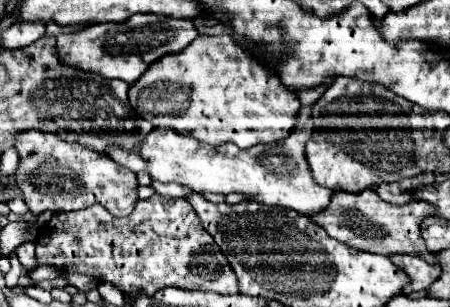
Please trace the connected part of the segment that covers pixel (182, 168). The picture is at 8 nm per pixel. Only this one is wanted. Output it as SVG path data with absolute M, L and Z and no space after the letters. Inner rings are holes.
M153 131L143 137L143 141L135 147L135 151L111 147L109 155L113 157L113 161L125 165L131 171L147 169L153 179L163 183L177 181L181 185L191 187L197 193L221 193L221 195L241 193L245 195L245 199L257 201L261 205L285 207L299 211L307 217L313 217L329 207L333 191L313 181L309 173L309 163L305 161L307 139L309 139L307 131L297 131L295 139L255 145L247 151L241 151L233 143L209 147L205 143L193 141L193 137Z

